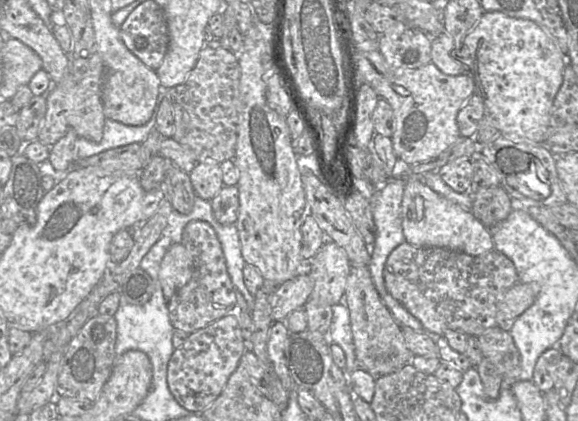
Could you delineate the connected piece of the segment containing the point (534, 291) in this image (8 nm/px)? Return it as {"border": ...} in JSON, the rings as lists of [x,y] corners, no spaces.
{"border":[[[536,282],[517,283],[509,289],[497,307],[498,326],[508,332],[512,322],[533,305],[539,292],[540,285]]]}

